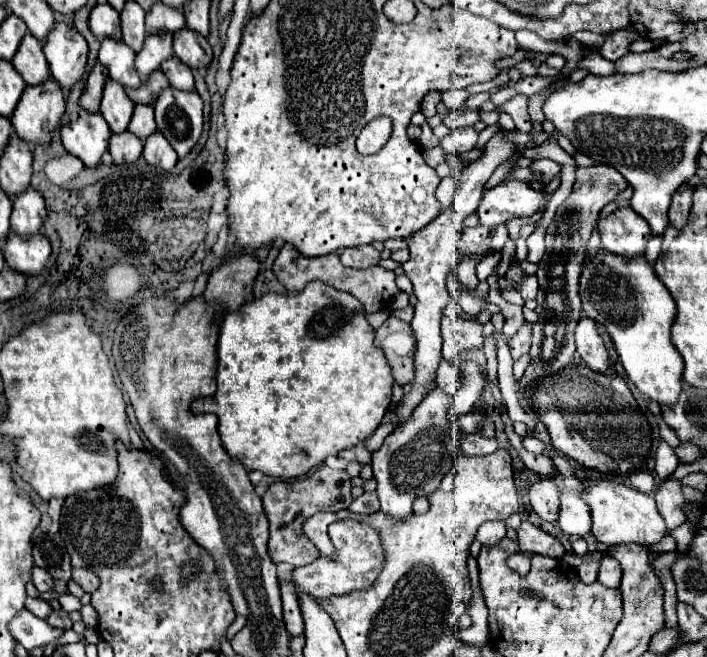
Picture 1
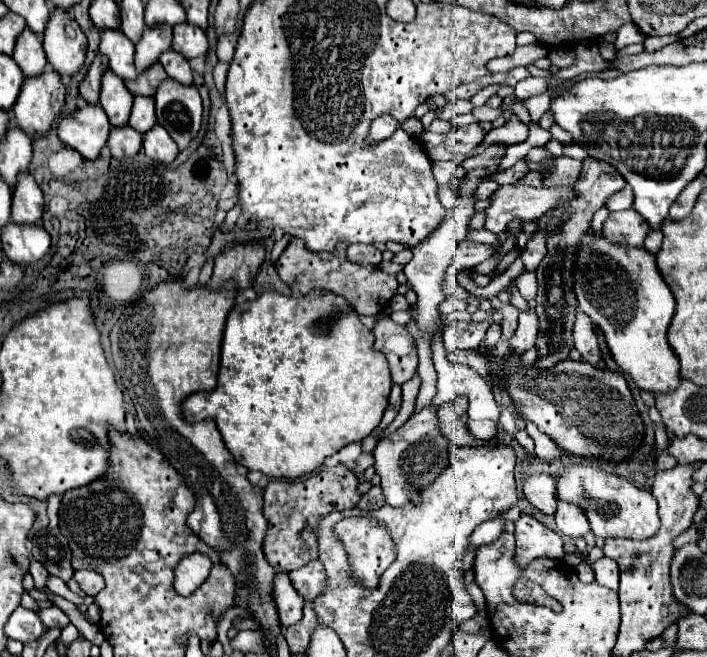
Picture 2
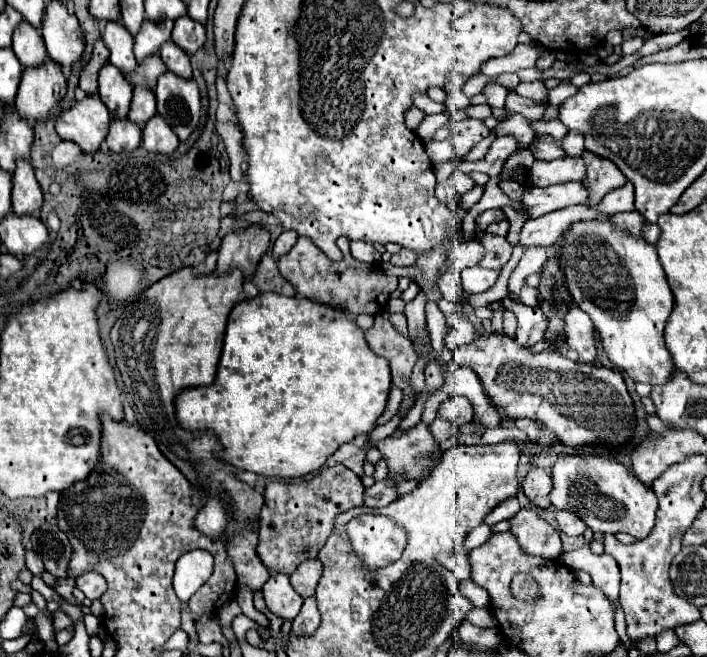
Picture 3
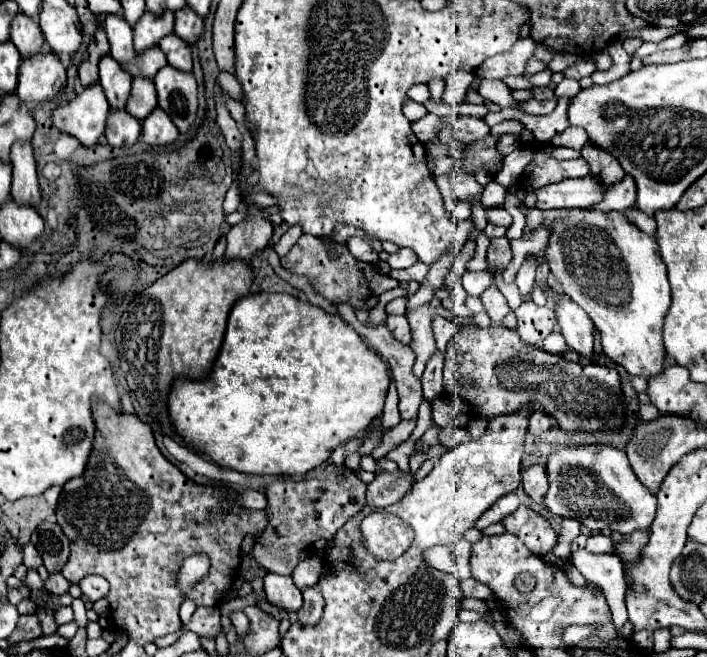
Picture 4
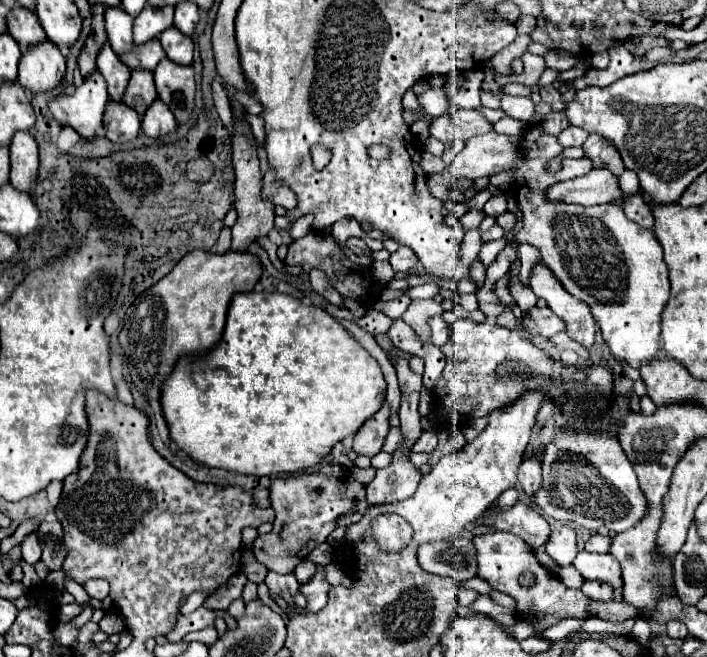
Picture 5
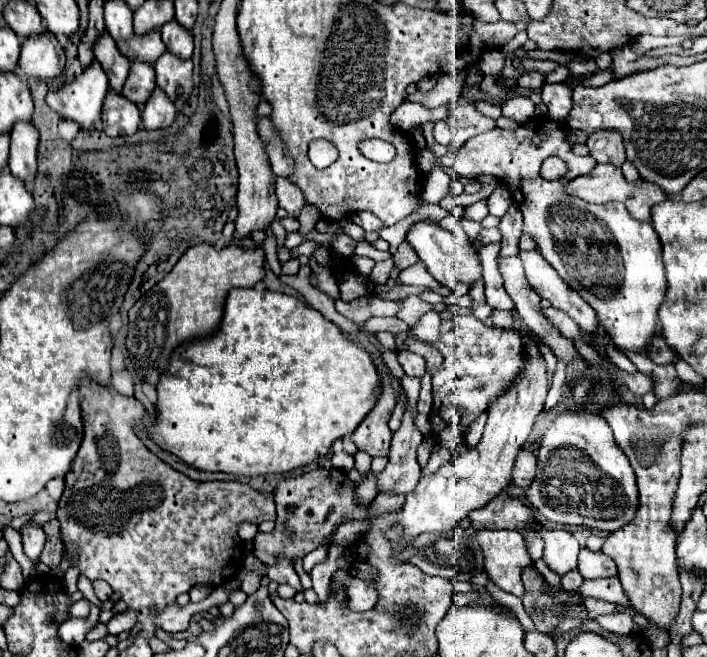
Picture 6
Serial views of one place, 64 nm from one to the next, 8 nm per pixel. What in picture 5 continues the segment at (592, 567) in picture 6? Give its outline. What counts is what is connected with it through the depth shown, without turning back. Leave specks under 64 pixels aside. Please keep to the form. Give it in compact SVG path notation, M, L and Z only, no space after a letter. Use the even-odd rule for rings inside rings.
M586 550L578 552L574 568L586 580L600 580L614 588L614 602L622 602L622 568L612 554L590 554Z

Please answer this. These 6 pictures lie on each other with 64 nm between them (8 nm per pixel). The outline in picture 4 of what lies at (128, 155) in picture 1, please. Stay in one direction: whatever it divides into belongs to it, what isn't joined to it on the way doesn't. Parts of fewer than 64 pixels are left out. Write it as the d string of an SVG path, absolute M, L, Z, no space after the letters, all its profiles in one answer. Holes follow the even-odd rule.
M110 112L104 136L112 148L122 148L136 144L140 132L142 126L134 116L128 116L128 112Z

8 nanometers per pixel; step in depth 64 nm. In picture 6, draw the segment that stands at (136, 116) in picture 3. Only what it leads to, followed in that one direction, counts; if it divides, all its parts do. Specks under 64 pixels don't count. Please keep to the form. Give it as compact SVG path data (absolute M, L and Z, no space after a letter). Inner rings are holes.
M132 64L122 94L130 102L134 102L138 106L138 110L142 110L144 104L148 102L148 98L152 96L152 90L156 88L154 80L156 80L154 78L154 66L148 68L148 64Z

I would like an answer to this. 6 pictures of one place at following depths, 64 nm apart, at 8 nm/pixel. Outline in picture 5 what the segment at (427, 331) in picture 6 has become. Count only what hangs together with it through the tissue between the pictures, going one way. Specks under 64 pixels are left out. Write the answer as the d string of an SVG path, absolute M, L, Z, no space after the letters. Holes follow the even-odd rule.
M434 316L428 320L428 324L430 324L430 334L432 334L432 344L444 346L450 338L450 328L448 328L446 320L442 316Z

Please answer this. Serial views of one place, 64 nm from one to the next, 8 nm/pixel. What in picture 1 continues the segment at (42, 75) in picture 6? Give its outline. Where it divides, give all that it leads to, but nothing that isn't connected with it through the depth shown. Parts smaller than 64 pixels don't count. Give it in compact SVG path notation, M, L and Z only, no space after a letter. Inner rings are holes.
M52 78L42 86L28 86L10 122L20 140L30 148L50 146L52 132L64 114L64 96Z

